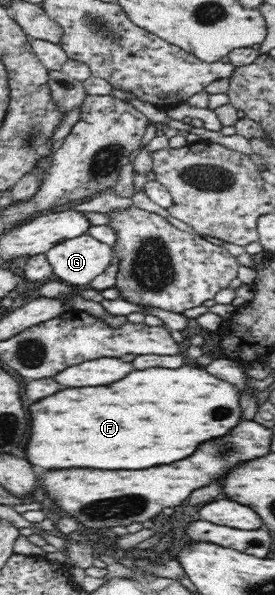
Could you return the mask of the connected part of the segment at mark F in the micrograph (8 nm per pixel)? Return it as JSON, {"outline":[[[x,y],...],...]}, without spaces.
{"outline":[[[180,366],[176,370],[172,368],[146,368],[146,370],[136,370],[130,372],[126,378],[112,382],[108,386],[100,386],[100,388],[68,388],[58,392],[56,396],[48,396],[46,400],[40,400],[36,404],[30,406],[30,414],[32,414],[32,432],[30,432],[30,442],[26,446],[26,456],[32,465],[42,467],[48,470],[58,470],[58,468],[100,468],[100,470],[142,470],[142,468],[152,468],[152,466],[160,466],[160,464],[172,464],[176,460],[188,458],[192,452],[196,452],[196,448],[208,440],[214,438],[222,438],[226,436],[236,424],[244,420],[242,417],[242,409],[240,408],[240,392],[237,388],[222,380],[216,378],[212,374],[208,374],[206,370],[198,368],[198,366]]]}

